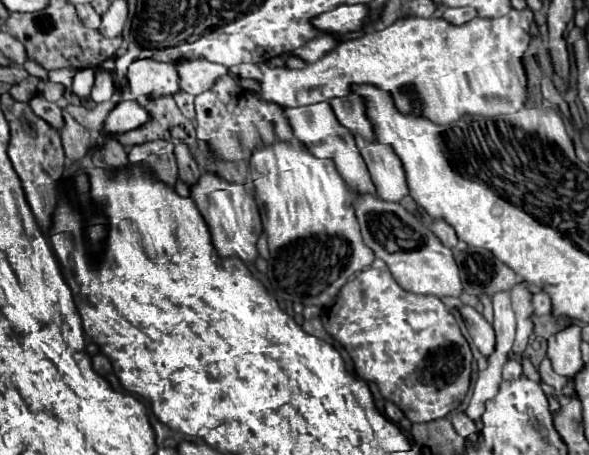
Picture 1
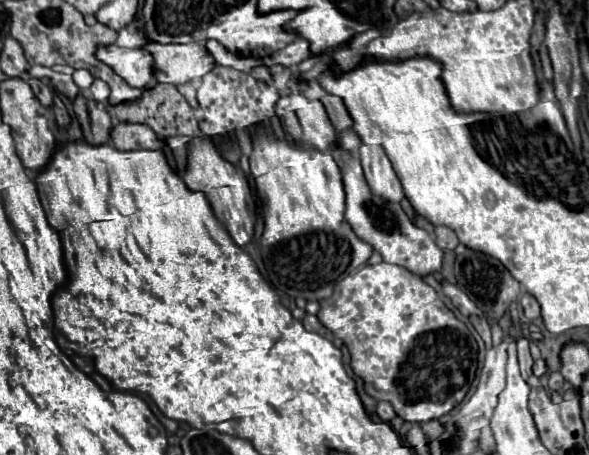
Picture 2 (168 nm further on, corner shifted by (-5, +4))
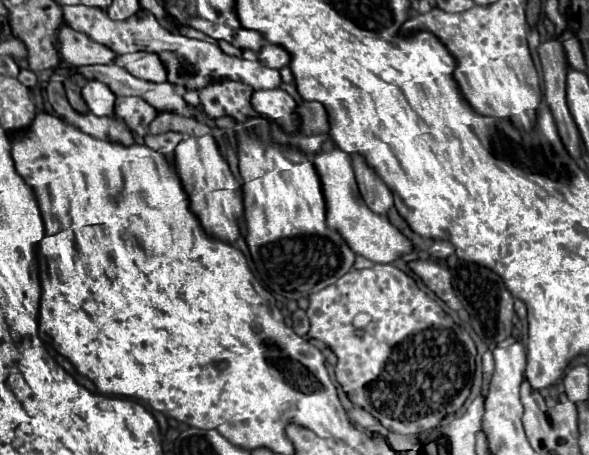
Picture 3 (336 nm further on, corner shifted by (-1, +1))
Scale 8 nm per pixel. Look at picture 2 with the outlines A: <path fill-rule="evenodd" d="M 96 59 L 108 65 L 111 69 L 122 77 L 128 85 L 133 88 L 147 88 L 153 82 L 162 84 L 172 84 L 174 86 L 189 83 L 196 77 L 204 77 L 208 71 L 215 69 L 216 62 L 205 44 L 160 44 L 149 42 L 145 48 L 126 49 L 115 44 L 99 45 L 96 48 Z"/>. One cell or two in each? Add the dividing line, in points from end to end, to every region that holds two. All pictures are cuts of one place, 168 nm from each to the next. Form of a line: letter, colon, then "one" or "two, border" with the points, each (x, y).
A: two, border (144, 48), (151, 54), (154, 62), (155, 81)

